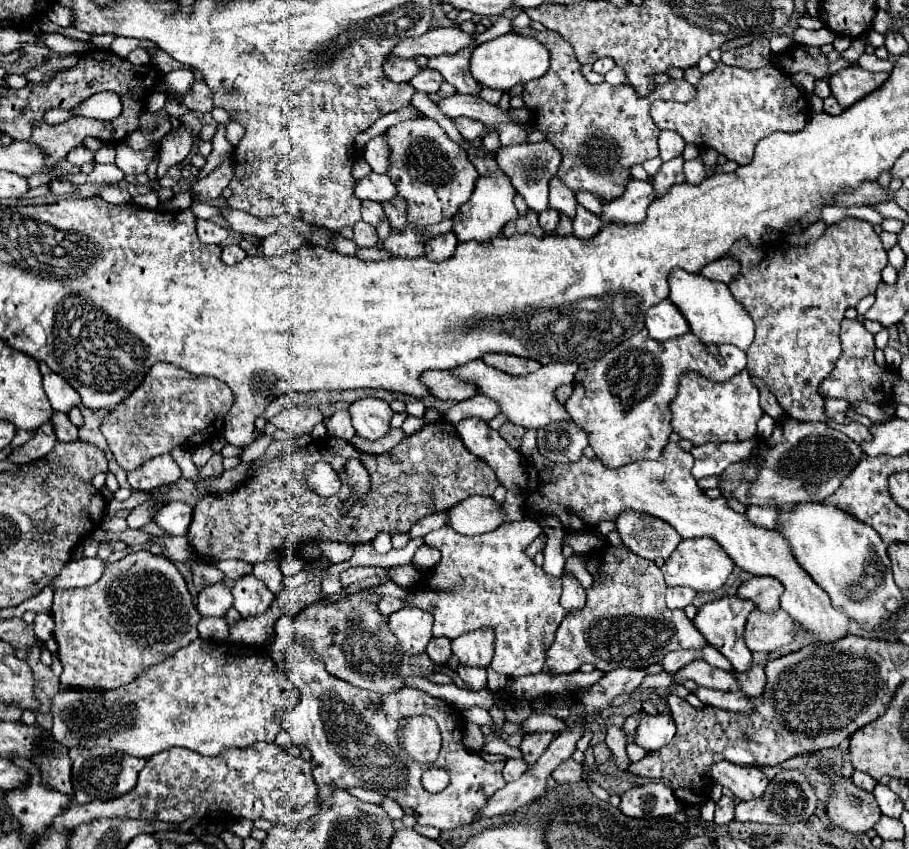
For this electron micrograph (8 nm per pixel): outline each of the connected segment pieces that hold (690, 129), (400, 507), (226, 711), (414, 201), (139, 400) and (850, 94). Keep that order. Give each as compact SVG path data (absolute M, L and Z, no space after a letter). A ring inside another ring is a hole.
M718 61L714 71L702 75L694 99L688 103L658 99L650 107L650 115L658 129L670 129L682 135L686 143L712 147L726 159L736 161L738 165L748 165L756 143L766 135L772 135L774 131L794 133L804 129L810 117L810 103L808 95L798 91L790 77L778 73L774 65L748 71Z
M446 421L430 423L422 431L404 437L392 453L368 455L354 449L338 437L314 439L306 447L286 451L270 463L256 467L254 473L232 493L202 497L192 515L188 529L188 545L192 553L210 565L224 559L240 559L248 563L268 561L272 553L284 553L294 545L310 541L336 541L348 545L370 543L378 533L406 533L426 515L446 511L470 495L492 495L498 479L490 465L466 451L460 435ZM350 457L364 463L372 477L372 489L354 507L352 513L340 515L340 495L322 497L308 489L302 479L306 465L322 459L338 473L342 481L342 501L348 495L344 465Z
M196 639L166 661L144 669L130 685L118 689L60 689L52 697L52 737L70 747L110 747L134 757L152 757L172 747L218 755L224 747L250 747L256 741L272 743L282 729L282 717L298 703L298 689L276 667L266 651L250 645Z
M418 117L412 121L402 121L392 125L386 133L386 143L390 149L386 175L398 189L398 195L406 199L406 227L392 231L384 241L384 249L396 257L422 257L426 245L426 229L444 219L452 219L462 203L472 195L478 171L464 153L460 145L446 135L446 131L428 117Z
M158 363L150 369L142 385L110 411L100 431L104 433L116 461L132 471L144 461L168 453L174 447L194 447L210 441L222 431L224 415L232 407L232 389L216 377L198 377L172 363Z
M858 65L842 69L838 73L834 73L828 83L832 89L832 95L838 99L842 109L852 107L854 103L858 103L860 99L864 99L866 95L870 95L872 91L876 91L880 85L884 85L884 81L890 77L890 73L872 73L866 71Z

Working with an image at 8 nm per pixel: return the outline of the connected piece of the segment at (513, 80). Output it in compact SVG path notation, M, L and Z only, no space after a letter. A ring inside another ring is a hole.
M510 31L502 37L496 37L492 41L478 45L472 51L470 75L474 81L478 81L486 87L508 91L514 85L524 85L532 79L542 77L548 71L548 61L550 61L548 49L542 43L534 41L532 37L522 37L522 35L516 35L514 31Z

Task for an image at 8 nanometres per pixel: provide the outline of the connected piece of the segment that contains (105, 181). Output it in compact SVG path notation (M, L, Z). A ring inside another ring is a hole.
M96 163L92 173L76 173L76 175L66 175L62 177L62 181L70 181L70 183L96 183L96 185L116 185L120 181L124 181L124 173L116 167L116 165L100 165Z

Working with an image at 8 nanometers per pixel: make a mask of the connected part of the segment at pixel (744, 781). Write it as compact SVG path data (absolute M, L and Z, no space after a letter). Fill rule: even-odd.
M720 761L711 767L714 782L728 787L742 801L752 801L762 797L768 779L762 775L758 767L740 767L729 761Z

